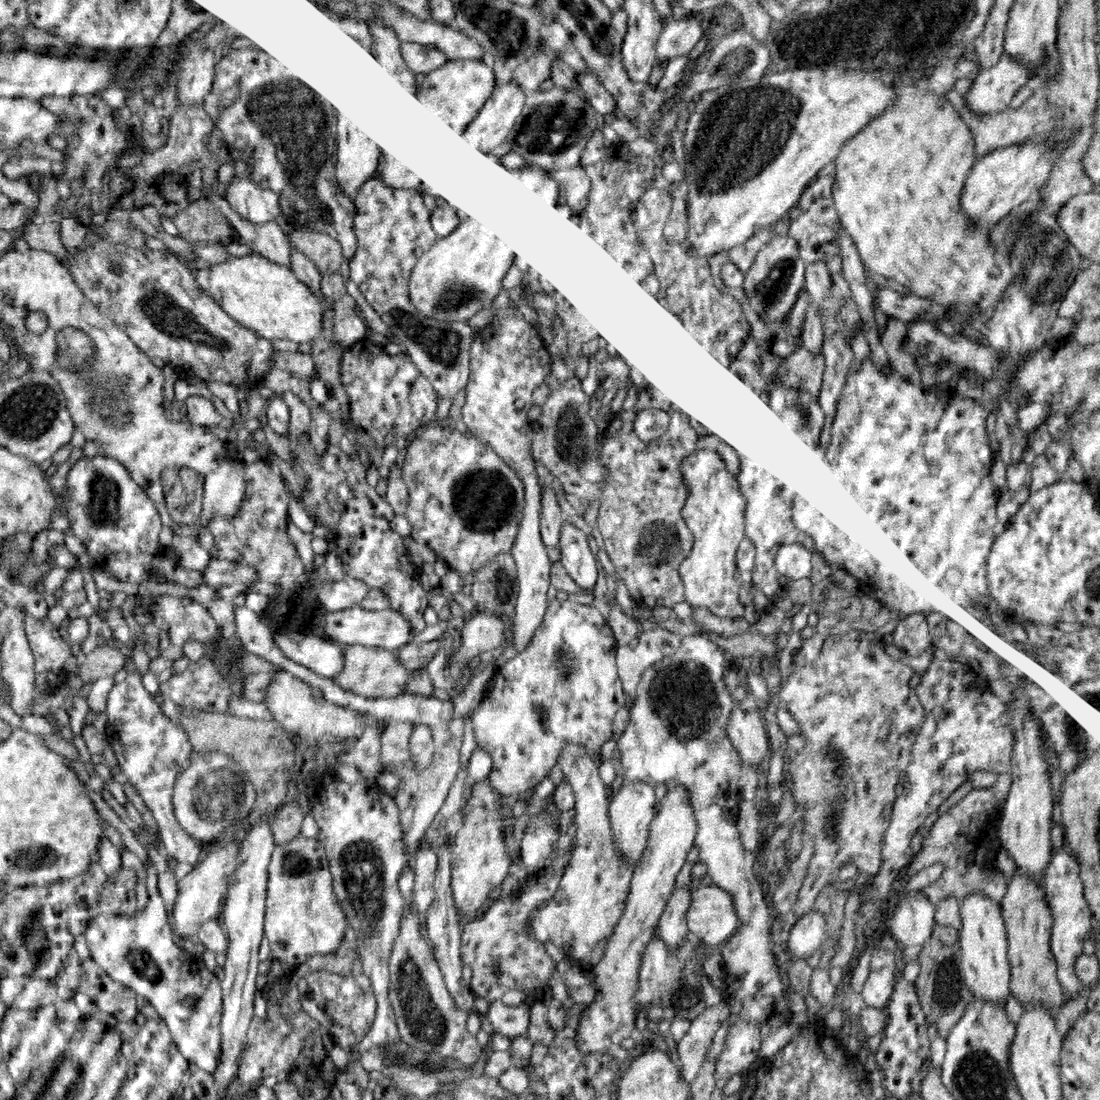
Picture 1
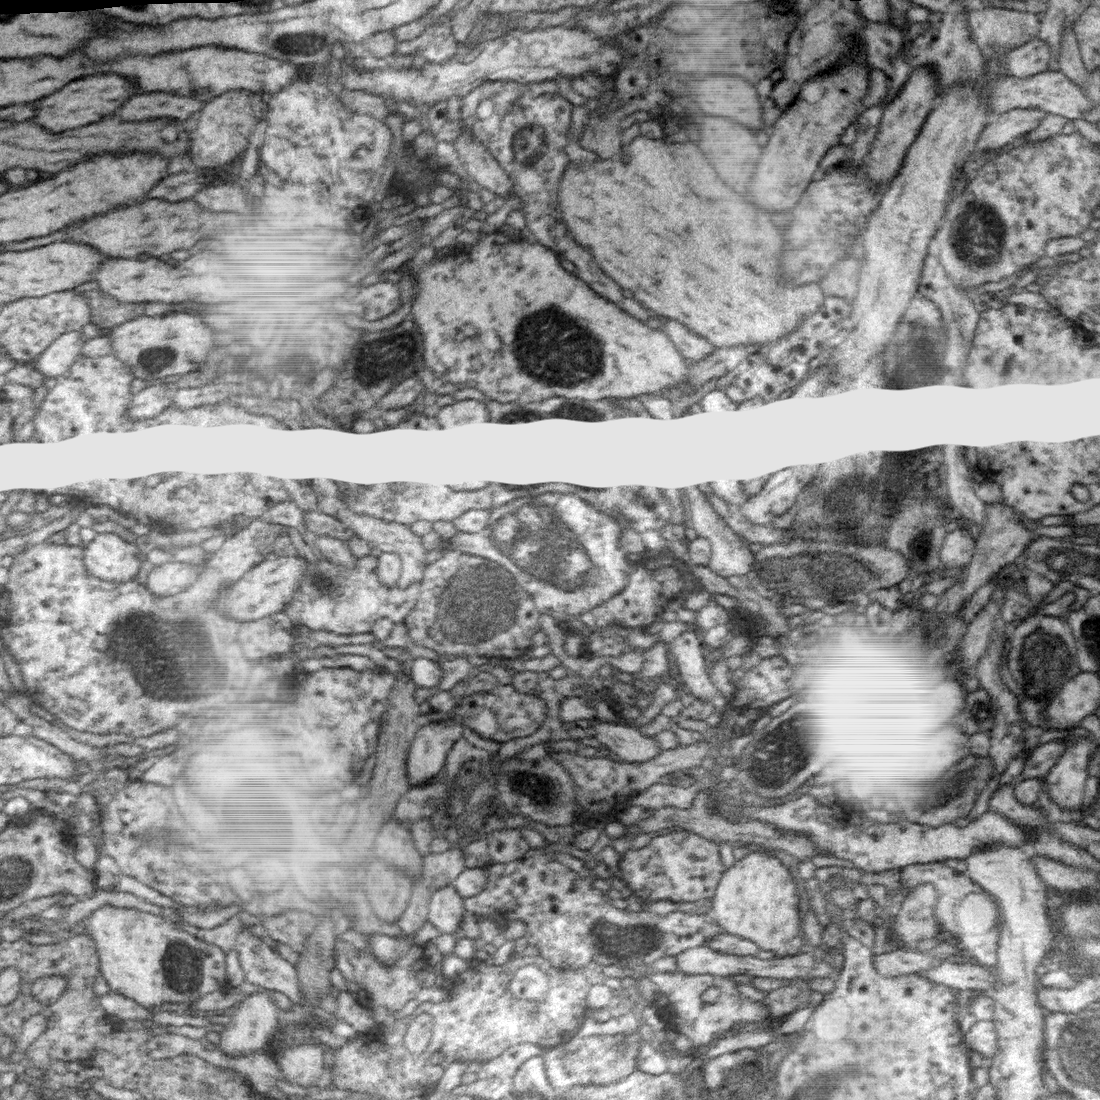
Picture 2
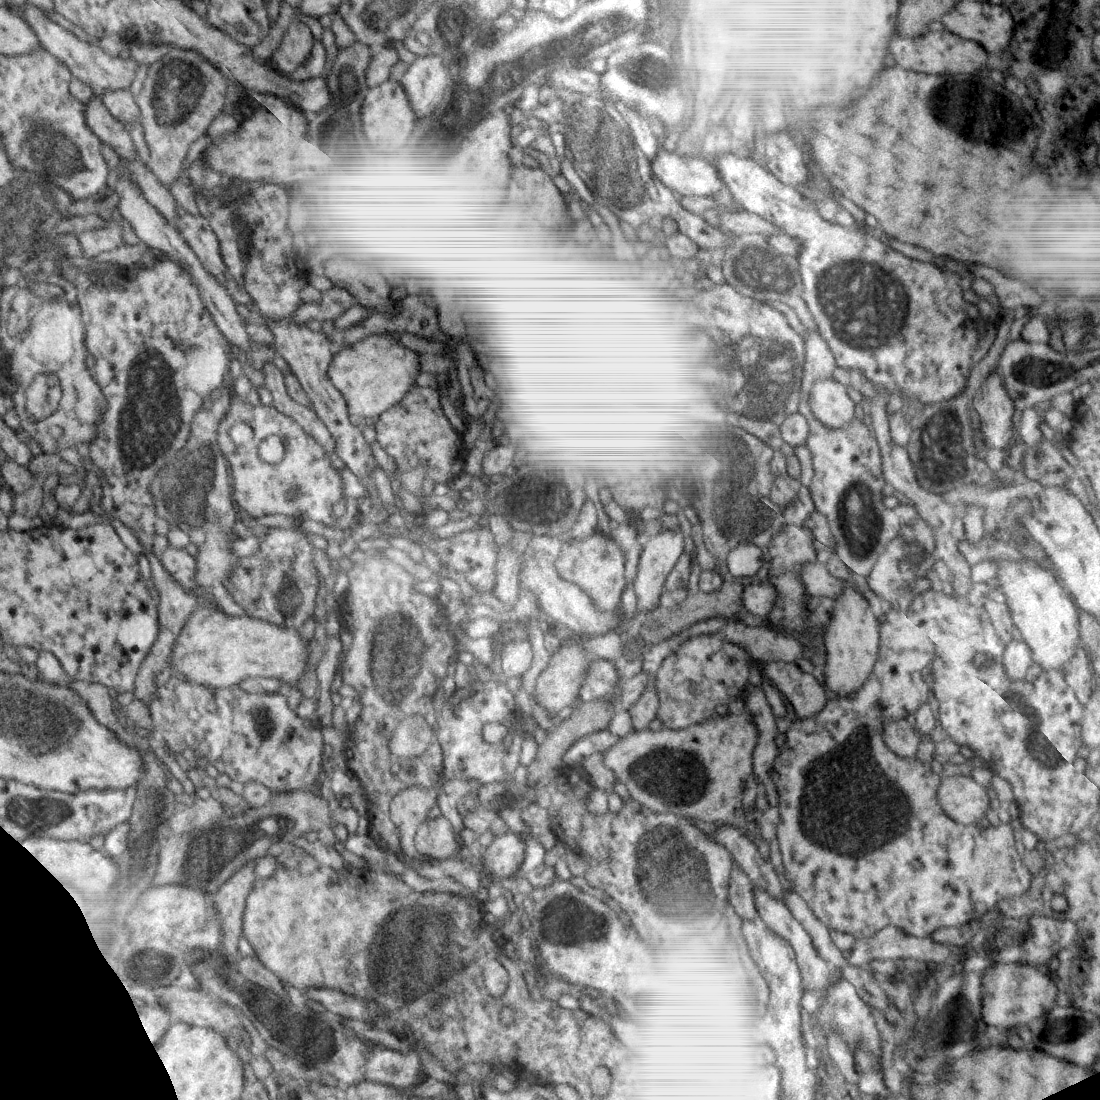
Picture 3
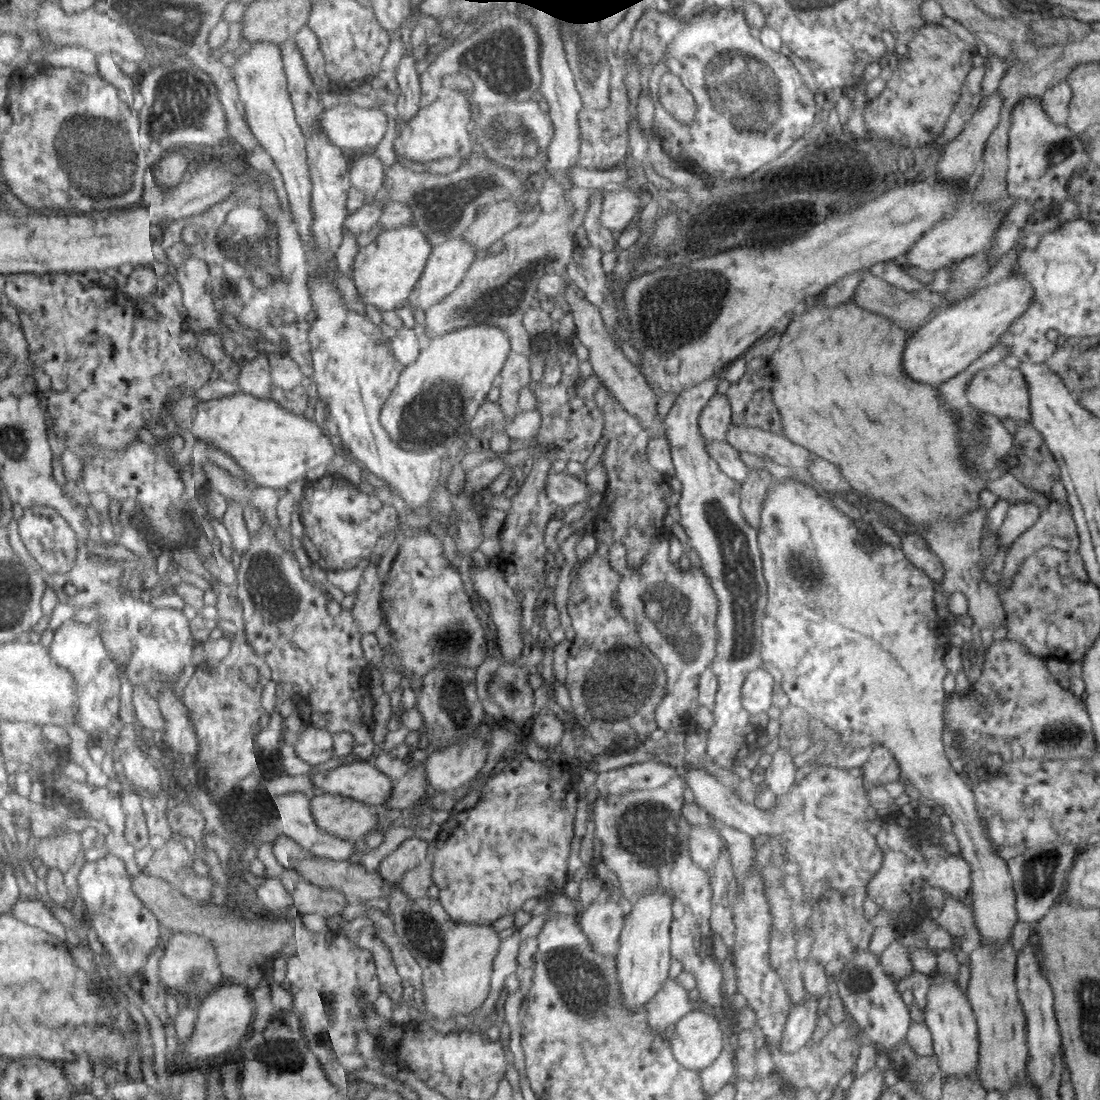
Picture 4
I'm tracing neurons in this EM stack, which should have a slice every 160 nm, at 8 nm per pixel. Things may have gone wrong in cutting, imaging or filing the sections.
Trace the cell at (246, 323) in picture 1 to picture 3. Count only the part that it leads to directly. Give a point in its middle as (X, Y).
(374, 374)

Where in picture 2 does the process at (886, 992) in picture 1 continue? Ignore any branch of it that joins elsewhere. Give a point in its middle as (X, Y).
(65, 349)

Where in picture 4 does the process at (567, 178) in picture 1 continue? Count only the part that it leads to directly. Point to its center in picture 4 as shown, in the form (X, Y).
(516, 375)

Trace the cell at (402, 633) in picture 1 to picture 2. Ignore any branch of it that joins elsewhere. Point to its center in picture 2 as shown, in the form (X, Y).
(393, 842)

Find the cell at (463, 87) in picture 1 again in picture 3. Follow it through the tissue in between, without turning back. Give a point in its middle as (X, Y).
(388, 120)

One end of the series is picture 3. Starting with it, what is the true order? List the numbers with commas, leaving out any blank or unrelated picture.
3, 2, 4, 1

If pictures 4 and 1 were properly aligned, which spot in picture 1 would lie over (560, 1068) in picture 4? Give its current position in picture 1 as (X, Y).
(580, 940)

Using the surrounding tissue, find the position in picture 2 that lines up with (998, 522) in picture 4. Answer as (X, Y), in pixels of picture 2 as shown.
(593, 154)

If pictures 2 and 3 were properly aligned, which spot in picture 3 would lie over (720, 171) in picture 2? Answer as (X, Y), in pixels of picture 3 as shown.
(944, 76)

